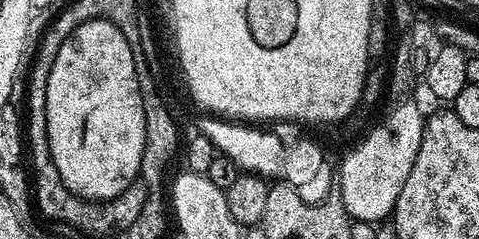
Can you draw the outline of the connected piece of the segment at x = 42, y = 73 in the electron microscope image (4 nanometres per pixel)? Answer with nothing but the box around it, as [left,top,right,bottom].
[25,25,71,219]

